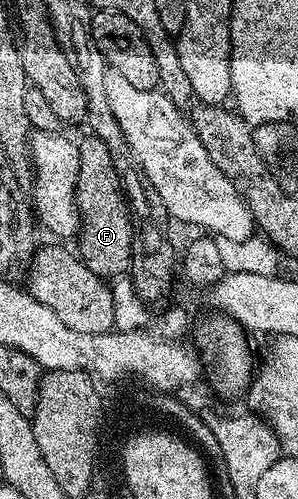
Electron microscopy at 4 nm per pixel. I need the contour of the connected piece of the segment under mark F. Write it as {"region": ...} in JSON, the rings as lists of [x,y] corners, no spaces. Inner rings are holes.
{"region":[[[91,132],[86,133],[86,138],[76,139],[79,154],[78,182],[76,190],[77,212],[80,215],[81,250],[79,257],[91,272],[104,280],[117,278],[121,273],[130,269],[135,257],[135,222],[129,212],[129,203],[125,200],[125,191],[121,189],[121,177],[115,168],[115,160],[111,156],[111,148],[99,140]]]}

